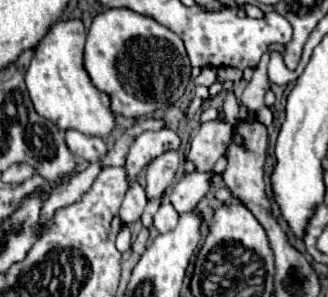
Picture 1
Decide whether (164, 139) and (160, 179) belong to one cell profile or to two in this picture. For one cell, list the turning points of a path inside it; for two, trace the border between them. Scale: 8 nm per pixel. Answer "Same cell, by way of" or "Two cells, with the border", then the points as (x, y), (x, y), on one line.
Two cells, with the border (143, 173), (145, 168), (147, 167), (147, 164), (150, 163), (152, 159), (157, 159), (160, 155), (166, 154), (166, 151), (177, 151)

